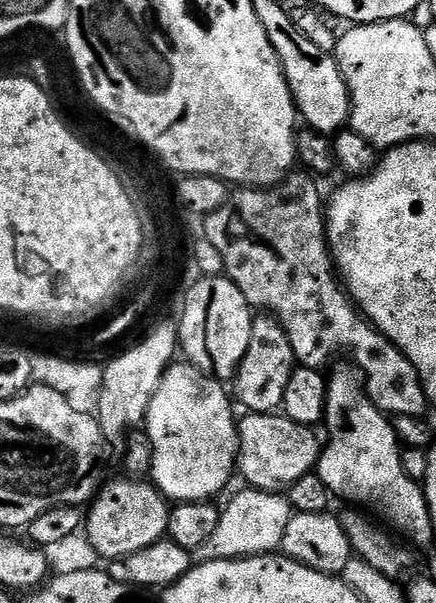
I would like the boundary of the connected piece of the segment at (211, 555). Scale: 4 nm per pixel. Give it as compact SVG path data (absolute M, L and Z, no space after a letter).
M242 488L227 506L221 507L220 524L212 531L212 537L204 540L200 548L192 552L195 563L215 562L229 558L255 558L258 554L281 551L284 531L288 528L292 511L290 499L285 493L273 494L267 490Z

